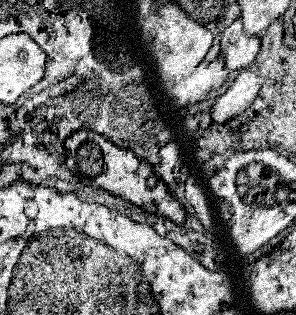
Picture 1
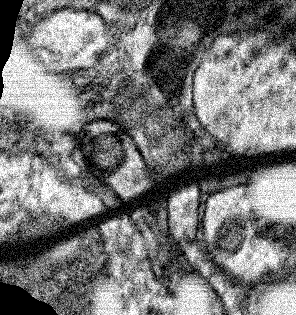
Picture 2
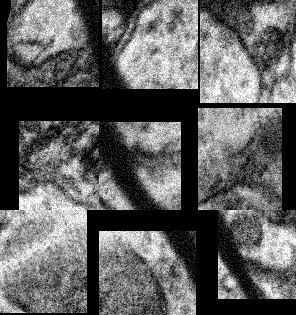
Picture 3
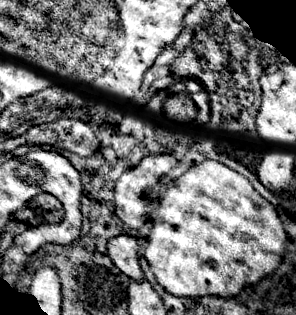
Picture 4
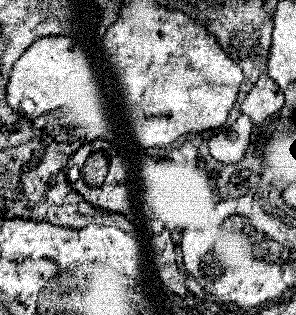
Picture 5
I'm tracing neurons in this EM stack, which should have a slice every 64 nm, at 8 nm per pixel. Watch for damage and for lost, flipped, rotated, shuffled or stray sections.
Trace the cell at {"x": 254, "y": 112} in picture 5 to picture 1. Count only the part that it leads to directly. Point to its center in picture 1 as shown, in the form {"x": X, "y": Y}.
{"x": 241, "y": 49}

